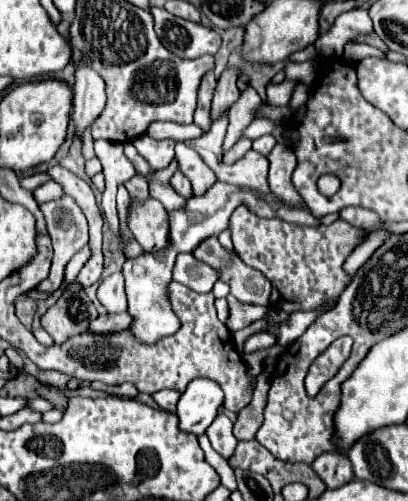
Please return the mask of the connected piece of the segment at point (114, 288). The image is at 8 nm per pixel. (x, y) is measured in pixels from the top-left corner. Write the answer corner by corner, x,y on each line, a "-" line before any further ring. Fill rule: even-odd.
115,272
109,278
105,278
103,284
97,290
97,298
109,312
127,310
127,298
125,298
125,288
123,288
123,272

